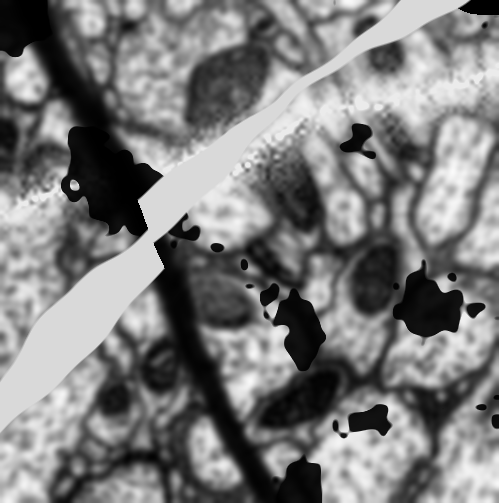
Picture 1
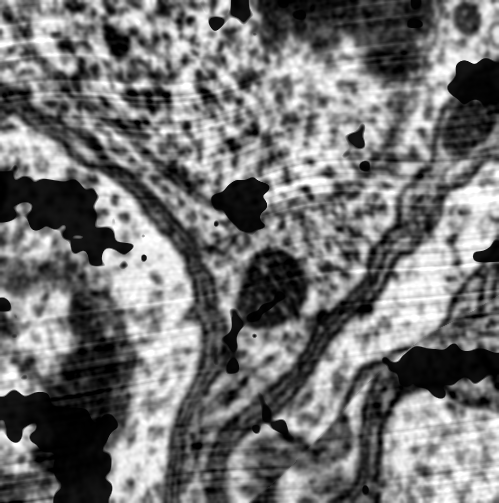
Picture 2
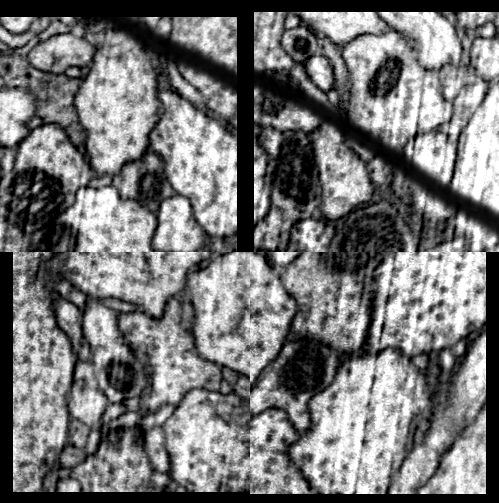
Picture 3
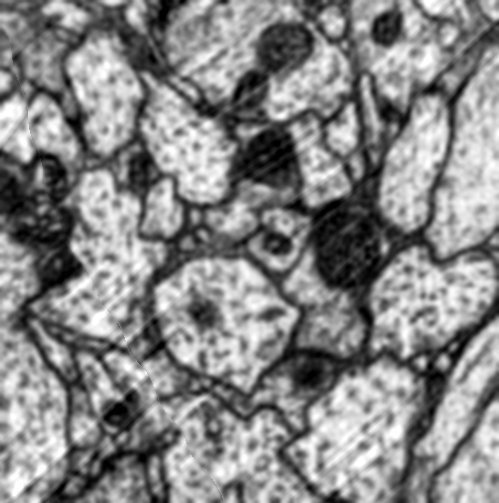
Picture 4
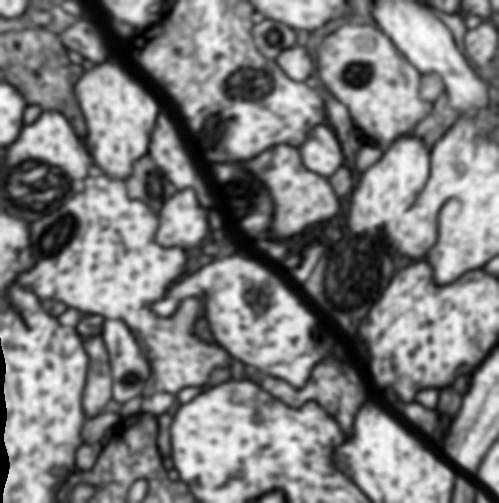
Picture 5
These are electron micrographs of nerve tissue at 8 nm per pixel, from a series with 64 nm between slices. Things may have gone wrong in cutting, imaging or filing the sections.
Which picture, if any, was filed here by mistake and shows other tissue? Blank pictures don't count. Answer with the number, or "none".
2

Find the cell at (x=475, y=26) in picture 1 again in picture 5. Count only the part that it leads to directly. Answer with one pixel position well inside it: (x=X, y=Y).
(x=474, y=4)

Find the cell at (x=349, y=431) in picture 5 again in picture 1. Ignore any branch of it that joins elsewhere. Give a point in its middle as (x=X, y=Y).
(x=290, y=413)

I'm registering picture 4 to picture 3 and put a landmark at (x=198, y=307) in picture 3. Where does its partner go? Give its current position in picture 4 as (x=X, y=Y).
(x=163, y=315)

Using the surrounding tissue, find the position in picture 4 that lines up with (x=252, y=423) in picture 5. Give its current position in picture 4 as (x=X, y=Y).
(x=210, y=430)

